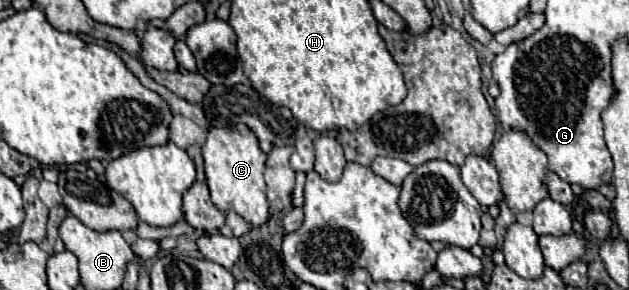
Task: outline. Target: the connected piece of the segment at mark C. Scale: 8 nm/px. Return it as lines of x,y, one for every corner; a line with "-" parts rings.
212,128
208,132
206,144
202,146
206,184
210,188
212,202
218,210
234,210
252,228
260,228
270,220
270,202
266,198
264,182
264,162
266,154
258,146
258,138
252,132
240,134
230,128

